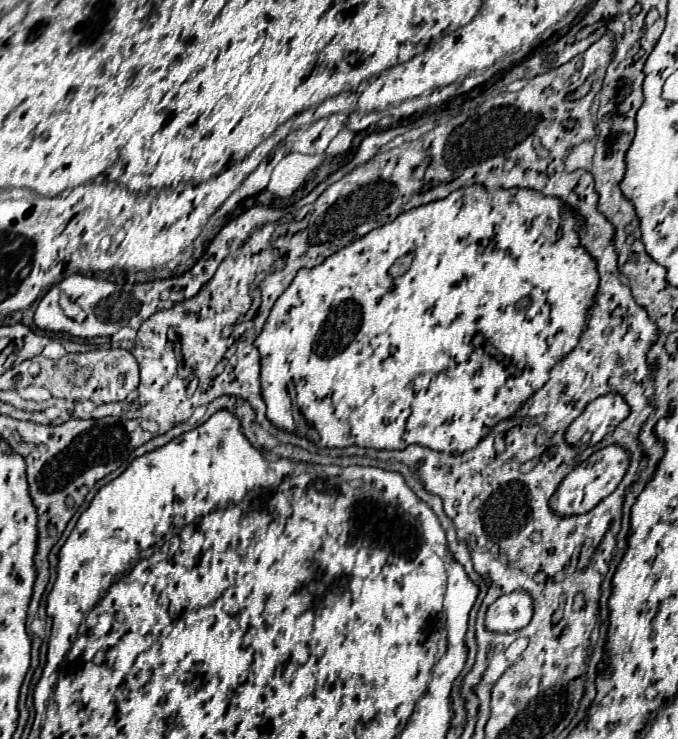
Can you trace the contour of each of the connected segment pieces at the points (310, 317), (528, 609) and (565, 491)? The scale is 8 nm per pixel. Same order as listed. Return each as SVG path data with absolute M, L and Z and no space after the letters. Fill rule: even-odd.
M468 186L468 188L460 188L456 192L452 192L448 198L444 200L436 200L436 202L430 202L426 206L418 206L418 208L412 208L410 212L404 212L400 214L394 222L390 224L384 224L380 228L374 228L370 234L366 234L364 238L358 238L356 242L344 246L342 250L338 250L334 256L326 258L320 266L316 268L302 268L296 278L292 280L292 284L284 290L284 294L276 300L268 320L266 320L266 326L262 330L262 334L256 338L256 348L260 352L260 376L262 376L262 400L266 404L266 418L280 430L286 430L286 432L292 432L292 428L296 428L294 424L294 416L292 416L292 400L296 400L298 408L300 408L300 416L304 418L304 424L310 426L312 430L316 430L316 436L314 436L314 444L318 448L348 448L348 446L364 446L364 448L376 448L376 450L400 450L400 448L406 448L410 444L420 444L420 446L428 446L432 450L438 450L438 452L450 452L450 454L460 454L460 452L466 452L470 448L474 448L488 432L494 424L498 424L500 420L506 420L508 416L512 416L536 390L540 390L546 380L550 378L550 370L554 368L554 364L558 360L562 360L580 340L580 336L584 334L584 328L586 328L586 322L588 322L588 316L586 316L586 310L592 306L594 298L596 298L596 288L598 288L598 272L596 272L596 262L584 252L584 248L580 246L578 242L578 220L576 220L576 214L568 210L568 206L558 200L558 198L552 198L552 196L542 196L540 192L534 192L534 190L496 190L494 194L490 194L484 186ZM402 254L410 254L414 260L412 260L412 266L410 270L400 276L400 278L390 278L388 276L388 270L390 266L402 256Z
M510 592L508 596L500 596L500 600L496 600L488 612L486 612L486 628L490 632L516 632L516 630L522 630L532 618L532 598L528 596L528 592Z
M608 446L598 452L594 452L588 460L580 462L556 488L556 492L550 498L550 508L558 516L576 516L590 512L600 500L604 500L608 494L616 490L620 480L624 478L628 470L628 452L620 446Z

